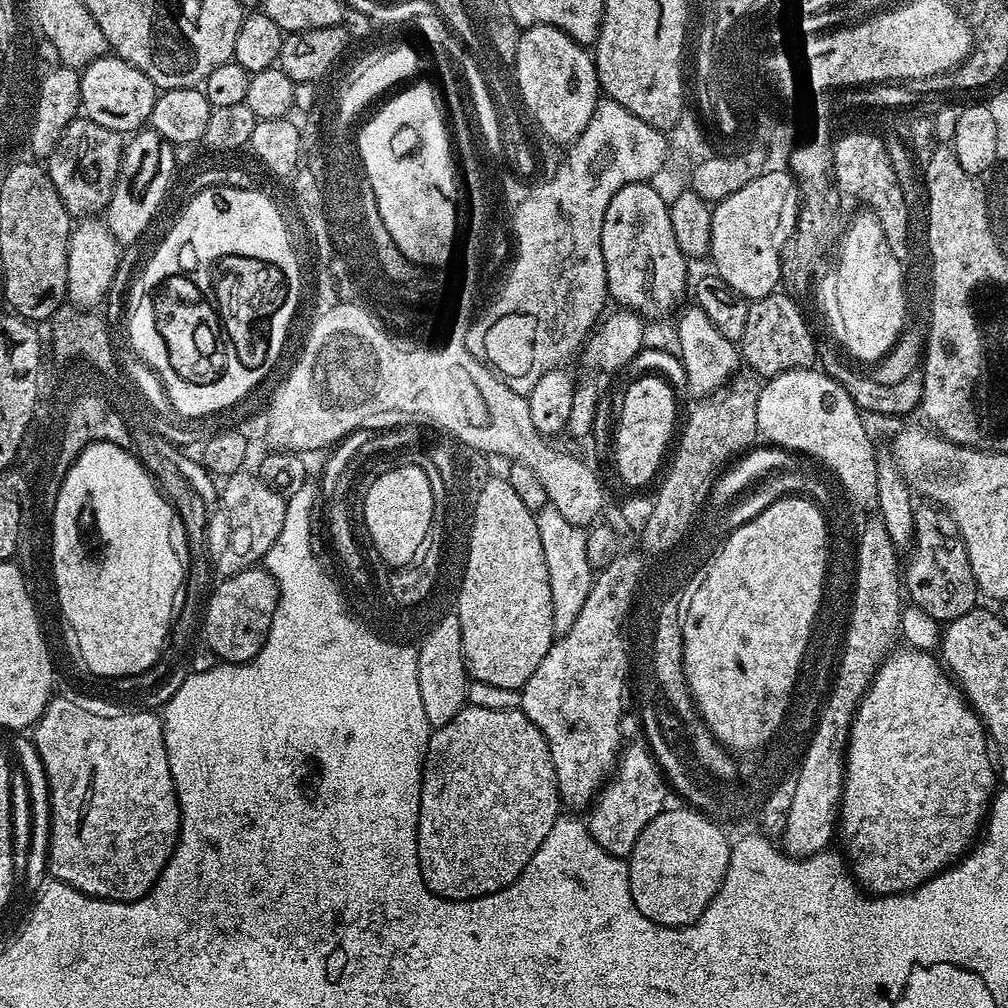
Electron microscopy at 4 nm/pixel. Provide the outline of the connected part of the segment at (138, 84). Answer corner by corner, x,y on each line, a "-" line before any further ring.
115,54
99,56
80,72
80,106
83,115
119,134
135,133
151,121
157,95
156,85
146,78
146,74
142,74
142,70

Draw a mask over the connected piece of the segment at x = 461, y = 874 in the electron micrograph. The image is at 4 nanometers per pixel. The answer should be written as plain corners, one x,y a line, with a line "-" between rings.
476,702
473,708
472,705
466,706
454,718
450,718
450,722
446,722
429,735
428,751
424,754
424,774
420,778
420,817
416,831
416,845
420,859
420,873
426,886
443,900
474,900
478,896
493,896
495,892
502,890
510,882
514,882
518,874
522,874
526,862
530,862
538,846
546,842
546,834
550,834
550,826
554,826
561,808
560,791
556,789
556,775
550,758
550,750
538,726
534,726
534,722
530,722
530,718
526,718
526,714
516,706
486,708
480,702

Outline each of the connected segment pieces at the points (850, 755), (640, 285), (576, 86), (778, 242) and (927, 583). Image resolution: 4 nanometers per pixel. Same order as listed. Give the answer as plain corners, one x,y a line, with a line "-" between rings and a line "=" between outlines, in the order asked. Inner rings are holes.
907,646
901,649
890,652
887,659
880,664
871,686
856,707
856,717
852,719
852,728
848,731
848,751
844,754
844,793
840,799
838,836
839,839
844,839
842,852
856,883
863,891
873,896
893,896
899,892
908,892
957,863
981,835
982,821
998,788
998,772
990,755
990,741
979,716
972,711
971,704
964,699
959,687
946,675
943,665
933,653
=
651,183
627,184
614,194
610,206
606,206
606,218
602,218
602,250
609,297
620,303
617,305
639,312
641,317
651,321
659,316
671,317
677,311
676,303
683,298
684,287
688,284
689,261
674,238
674,226
668,213
669,201
663,200
648,184
=
549,24
525,27
516,41
516,86
518,100
524,103
532,120
552,140
571,145
586,130
596,105
601,99
593,53
577,44
562,30
=
766,170
758,178
754,178
742,190
730,194
712,208
712,251
710,261
715,275
722,279
738,294
742,294
749,302
760,300
777,291
780,284
780,259
785,255
786,245
795,229
798,215
798,184
793,173
772,172
=
928,507
932,508
916,508
916,534
907,553
908,564
906,560
902,584
906,589
907,599
935,620
957,620
962,614
977,607
976,579
955,522
939,507

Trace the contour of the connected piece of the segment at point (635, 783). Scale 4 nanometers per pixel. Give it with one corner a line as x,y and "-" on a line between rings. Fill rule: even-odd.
632,744
629,748
627,745
621,751
616,770
622,770
622,767
624,776
613,772
608,783
600,789
600,795
587,813
586,823
590,838
594,838
594,842
598,842
602,850
606,850
611,856
627,858
634,850
634,842
638,842
642,830
646,830
646,826
650,826
650,822
665,811
669,803
670,788
657,757
652,757
651,750
644,744

